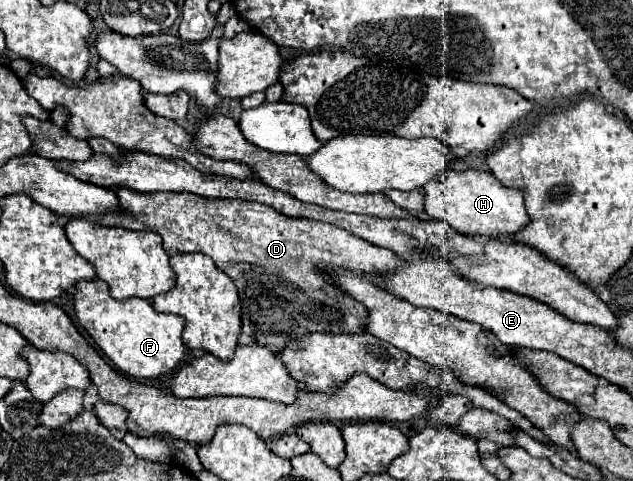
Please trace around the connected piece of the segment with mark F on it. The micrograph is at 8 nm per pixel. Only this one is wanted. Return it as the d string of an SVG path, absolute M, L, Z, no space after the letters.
M102 279L76 283L74 309L80 325L90 333L96 345L110 357L110 361L122 373L136 379L156 379L158 375L174 373L186 357L182 343L184 319L180 315L166 315L154 311L146 299L118 301L110 295L110 287Z

